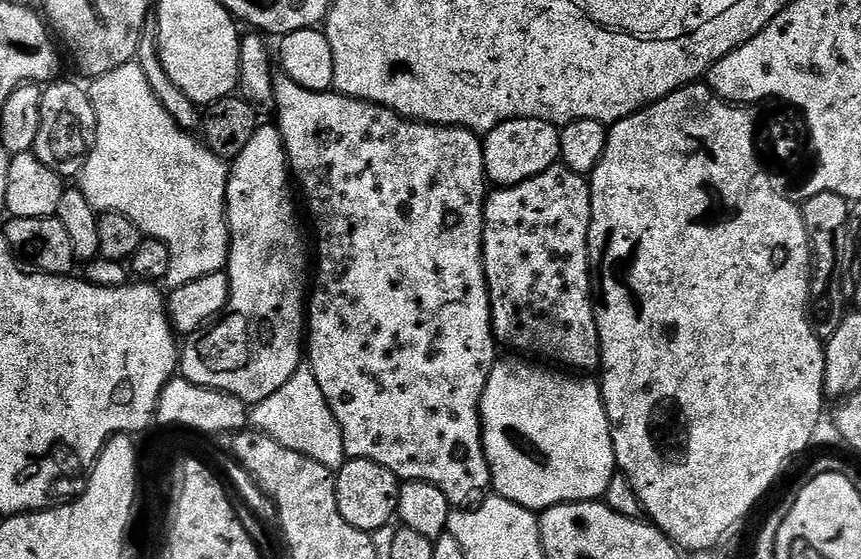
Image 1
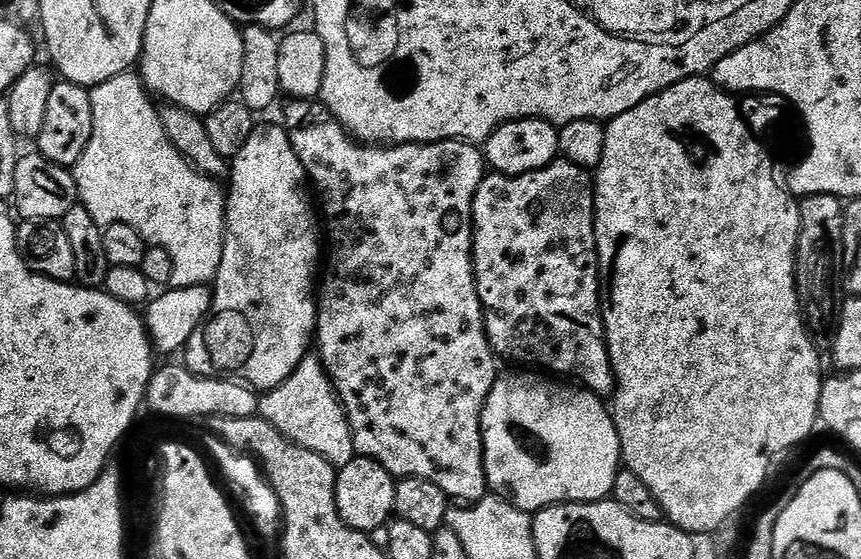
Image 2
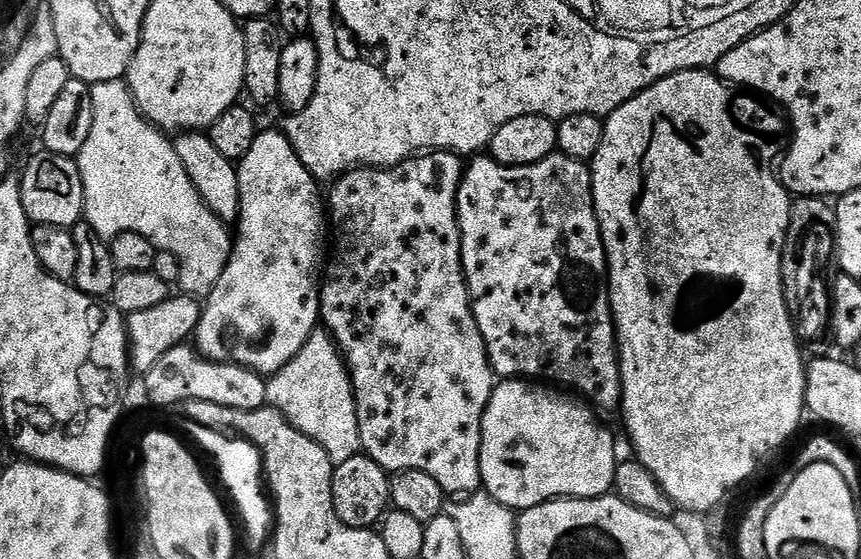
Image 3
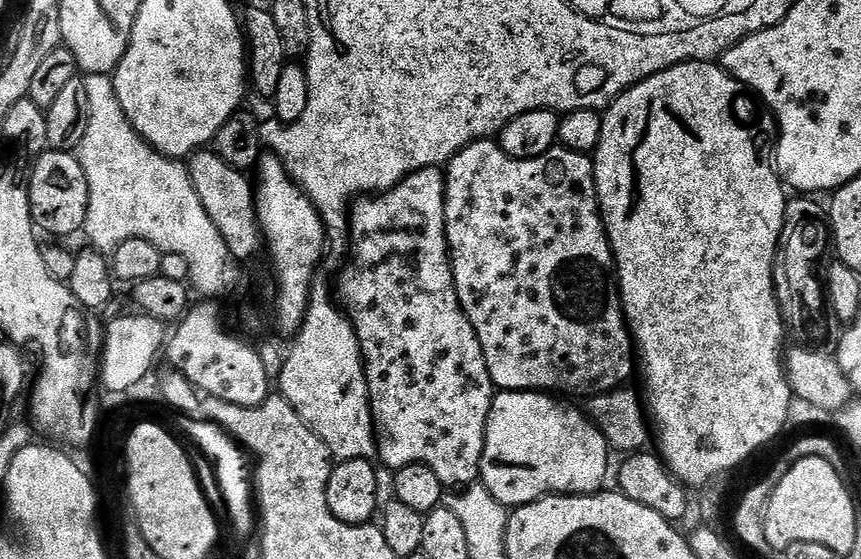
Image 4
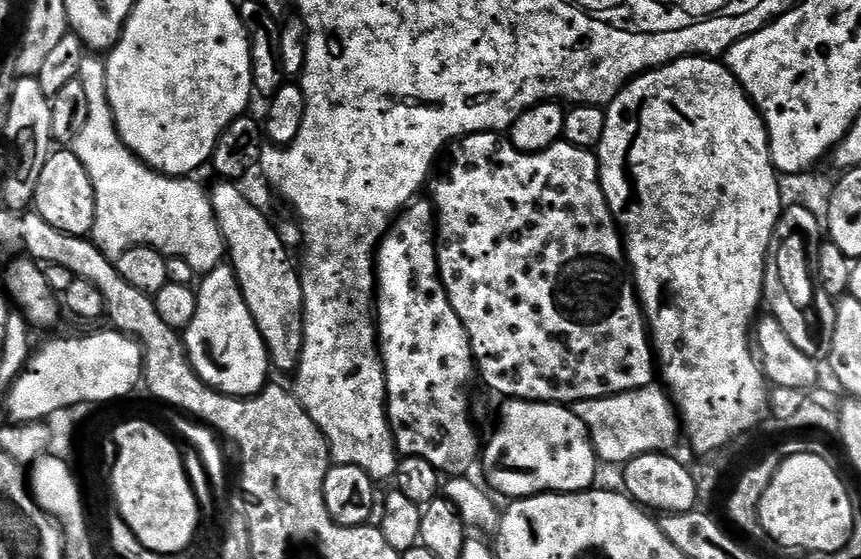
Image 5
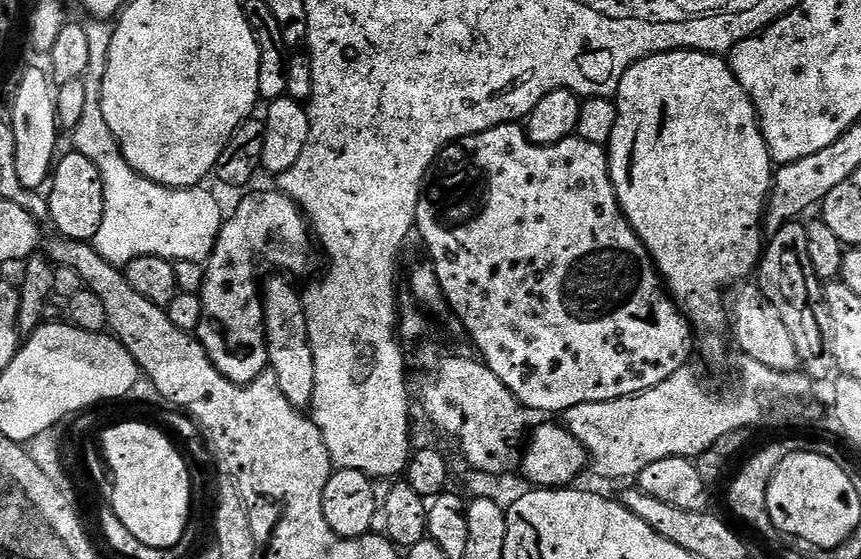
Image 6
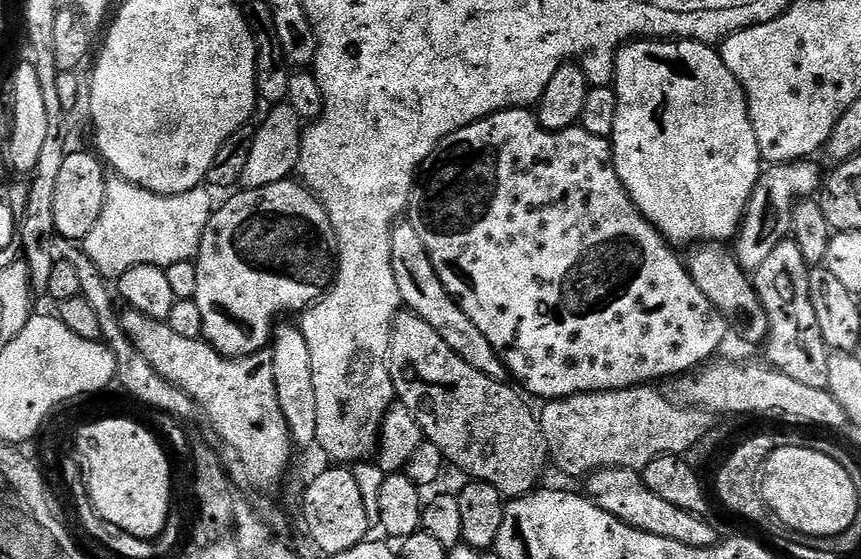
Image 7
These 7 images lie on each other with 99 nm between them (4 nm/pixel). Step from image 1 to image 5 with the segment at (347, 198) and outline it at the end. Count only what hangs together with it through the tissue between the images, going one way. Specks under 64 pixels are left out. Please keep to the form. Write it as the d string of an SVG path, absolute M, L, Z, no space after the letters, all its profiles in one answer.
M417 198L407 205L388 227L384 239L376 249L376 318L378 321L378 343L380 357L384 363L384 377L386 378L386 394L388 395L388 425L392 427L392 436L396 440L396 451L401 457L413 456L426 458L432 466L445 477L468 476L471 468L477 467L482 456L482 436L476 433L476 424L472 421L472 379L477 379L476 359L470 346L470 338L466 334L466 326L462 326L462 318L454 314L454 306L450 306L450 298L444 289L440 277L440 254L438 251L438 233L436 230L436 210L428 198Z

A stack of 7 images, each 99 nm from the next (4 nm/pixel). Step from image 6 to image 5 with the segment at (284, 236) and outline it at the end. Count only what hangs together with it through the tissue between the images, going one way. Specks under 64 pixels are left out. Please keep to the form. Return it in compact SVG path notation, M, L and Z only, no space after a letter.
M222 262L212 272L203 273L196 297L198 310L194 310L194 318L182 335L184 352L202 382L227 396L247 398L263 392L270 380L268 351L250 314L250 306L246 306L246 298L242 298L231 263Z

